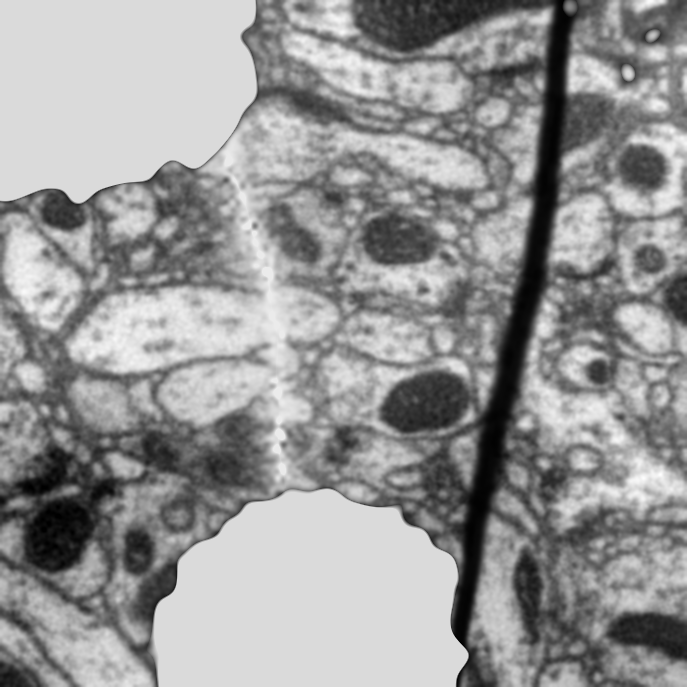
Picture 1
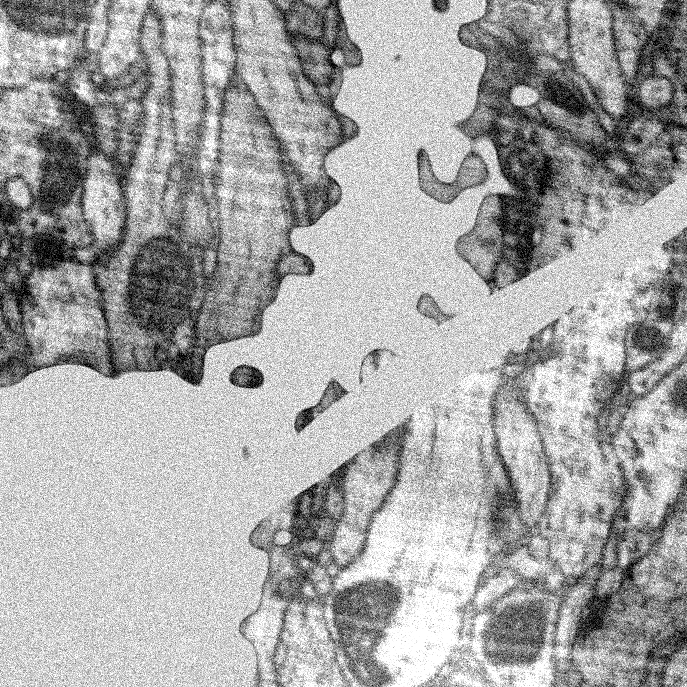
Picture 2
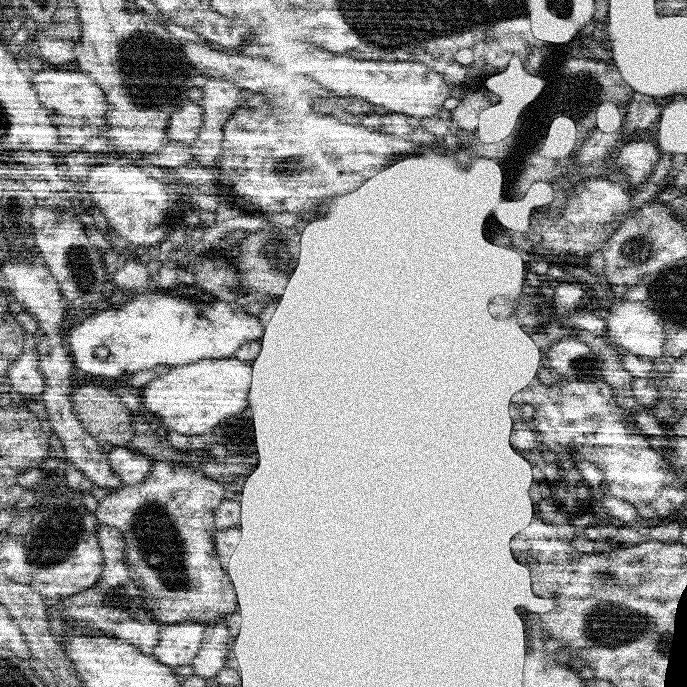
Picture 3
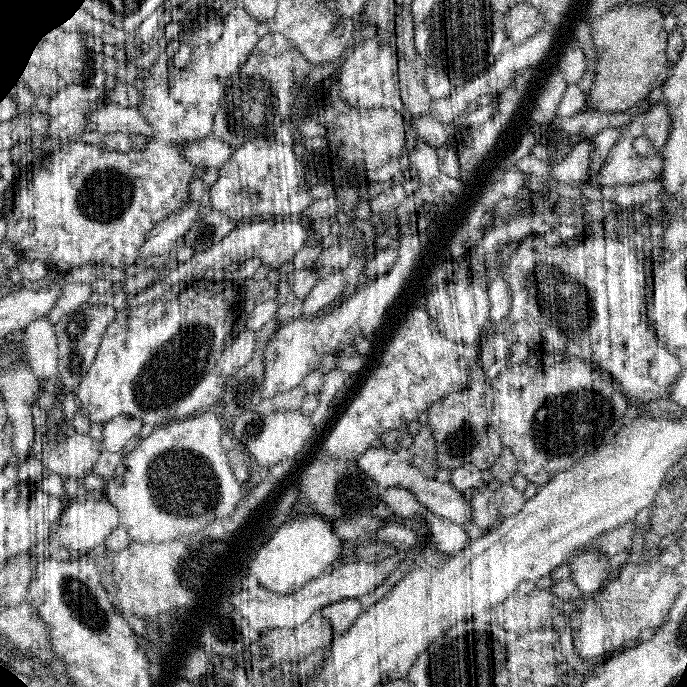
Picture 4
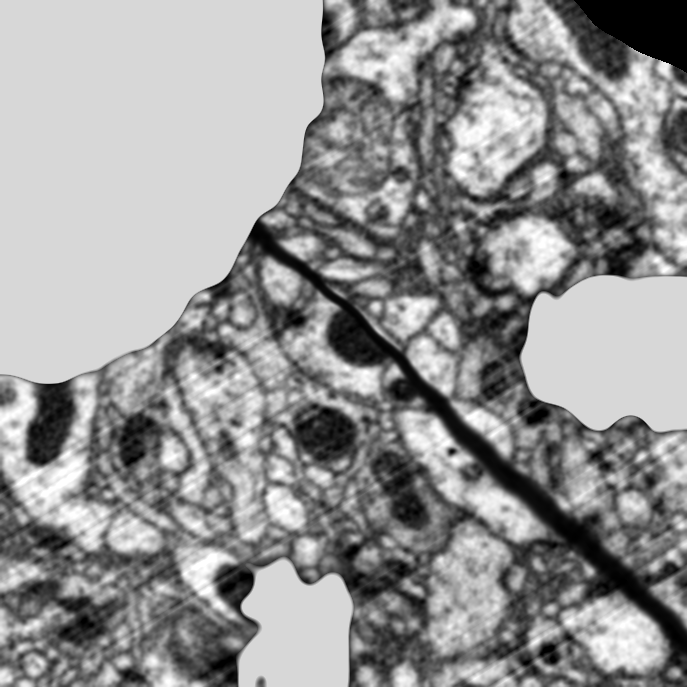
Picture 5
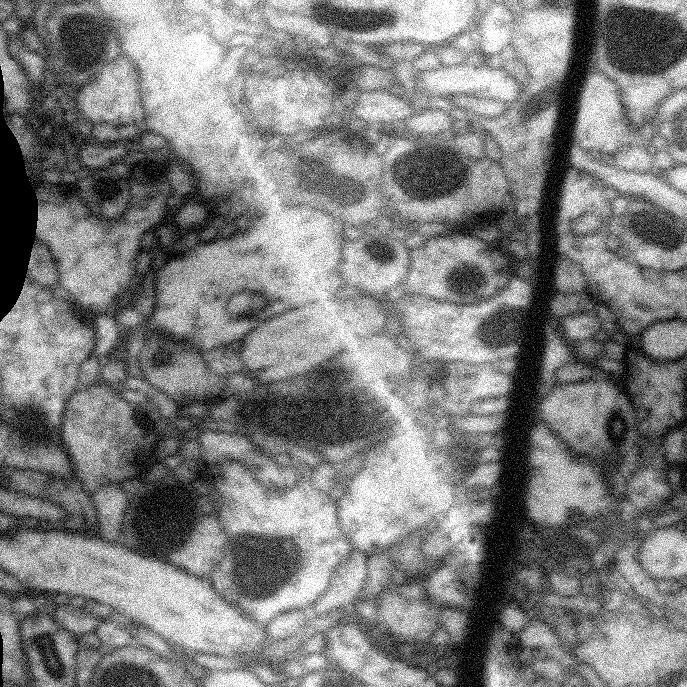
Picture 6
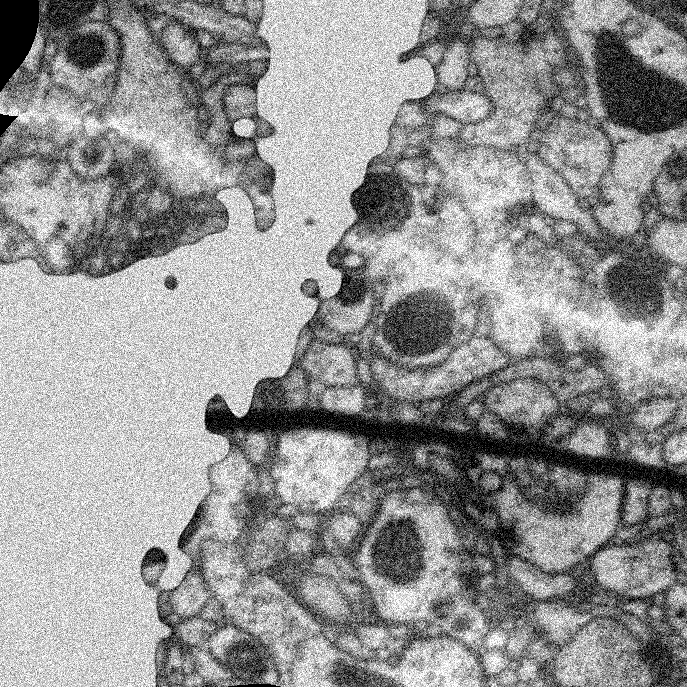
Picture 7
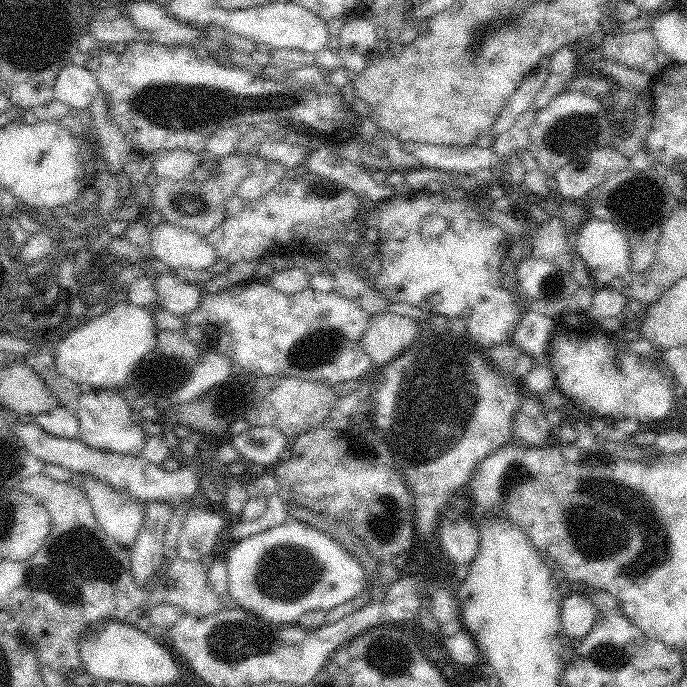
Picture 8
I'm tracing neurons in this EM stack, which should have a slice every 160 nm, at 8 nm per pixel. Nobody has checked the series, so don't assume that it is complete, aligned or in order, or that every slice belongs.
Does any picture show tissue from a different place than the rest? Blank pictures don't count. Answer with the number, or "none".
2

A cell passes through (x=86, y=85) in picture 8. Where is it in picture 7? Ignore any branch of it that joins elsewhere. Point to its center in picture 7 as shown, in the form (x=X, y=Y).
(x=180, y=47)

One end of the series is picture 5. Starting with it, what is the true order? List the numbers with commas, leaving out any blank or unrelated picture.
5, 7, 6, 1, 3, 8, 4

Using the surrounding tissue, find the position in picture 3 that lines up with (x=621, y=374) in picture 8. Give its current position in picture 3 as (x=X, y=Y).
(x=639, y=466)

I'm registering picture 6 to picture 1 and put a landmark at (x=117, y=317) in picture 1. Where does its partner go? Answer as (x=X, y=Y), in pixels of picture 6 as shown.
(x=172, y=291)

